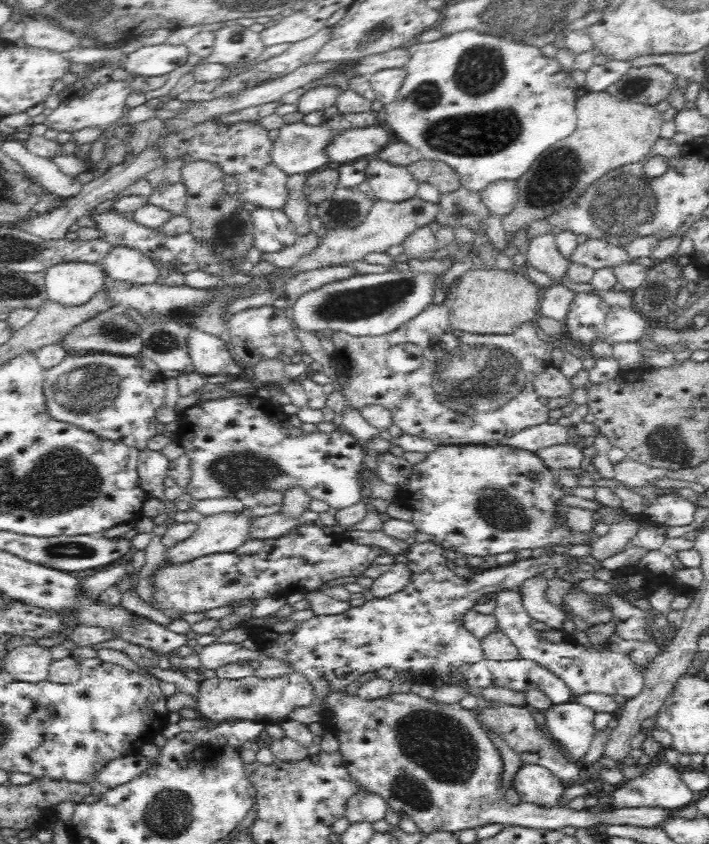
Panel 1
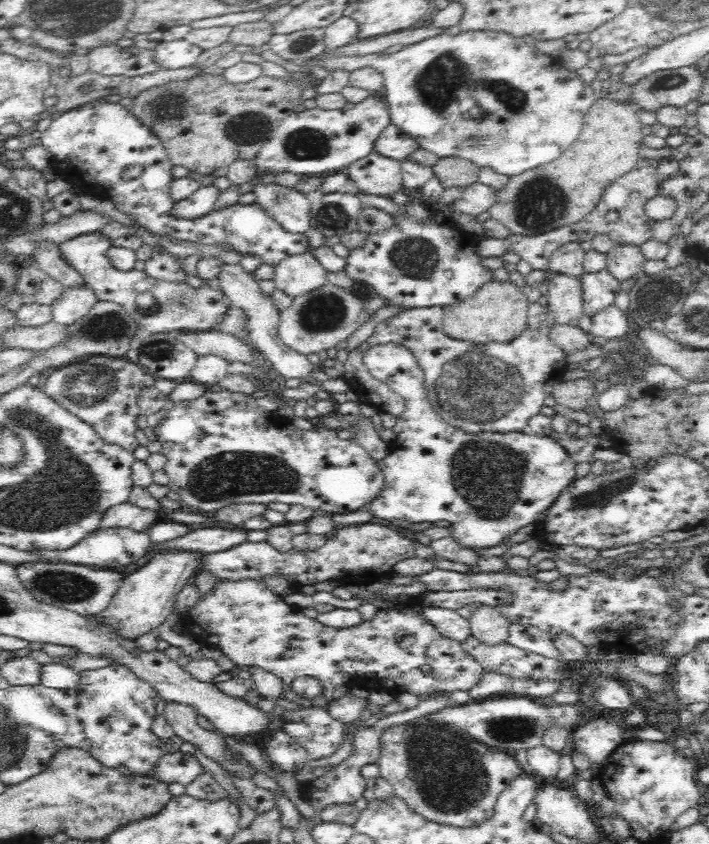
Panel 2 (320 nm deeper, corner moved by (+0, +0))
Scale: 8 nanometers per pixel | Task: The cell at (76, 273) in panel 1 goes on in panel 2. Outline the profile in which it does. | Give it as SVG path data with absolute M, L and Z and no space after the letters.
M88 287L64 290L64 294L51 304L53 321L66 328L72 326L88 316L97 301L95 293Z

